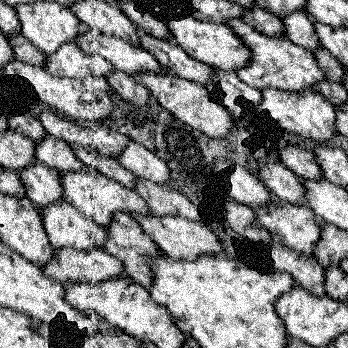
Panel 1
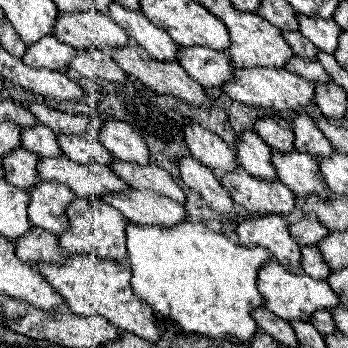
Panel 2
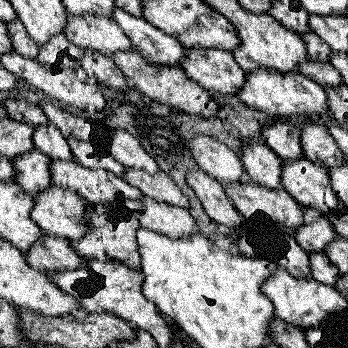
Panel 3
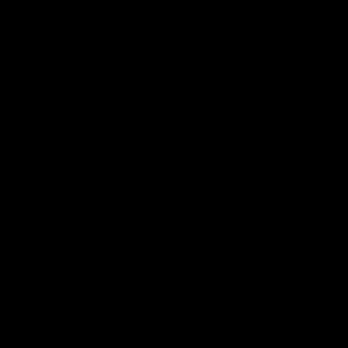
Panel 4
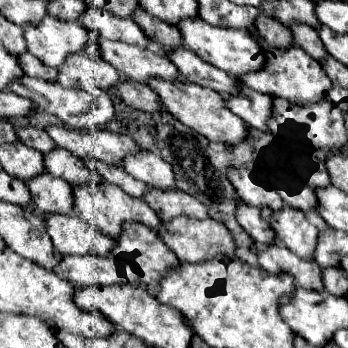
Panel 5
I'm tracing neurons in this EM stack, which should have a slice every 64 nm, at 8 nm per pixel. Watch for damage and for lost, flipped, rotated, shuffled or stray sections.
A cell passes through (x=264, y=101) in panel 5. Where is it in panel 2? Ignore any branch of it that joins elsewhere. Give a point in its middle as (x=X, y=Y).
(x=210, y=69)

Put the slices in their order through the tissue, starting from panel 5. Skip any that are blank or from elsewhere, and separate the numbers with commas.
5, 1, 3, 2

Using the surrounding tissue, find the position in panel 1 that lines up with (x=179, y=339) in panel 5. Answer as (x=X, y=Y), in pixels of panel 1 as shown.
(x=177, y=339)

